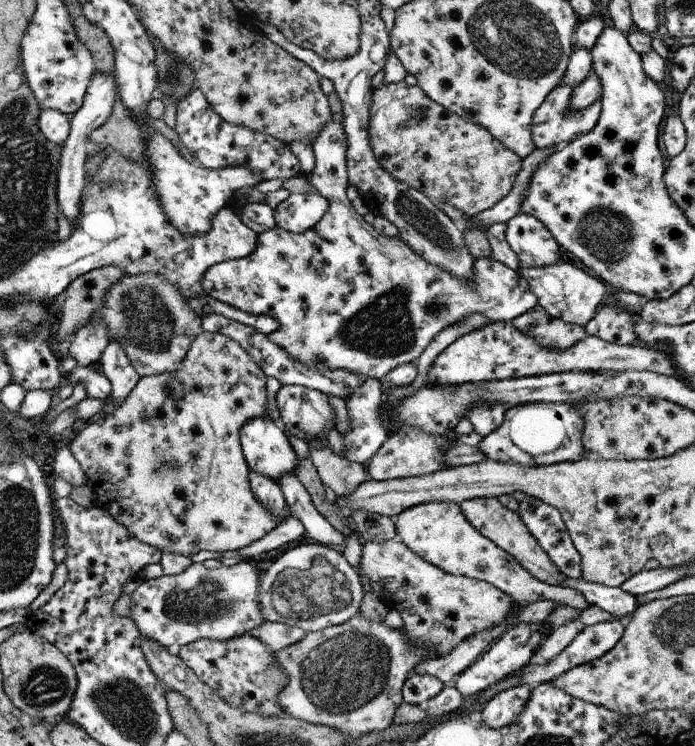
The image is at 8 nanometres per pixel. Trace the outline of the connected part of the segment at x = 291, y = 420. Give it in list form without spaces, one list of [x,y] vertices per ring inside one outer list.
[[[282,385],[276,395],[276,404],[284,432],[307,443],[310,438],[326,438],[335,427],[330,397],[305,386]]]

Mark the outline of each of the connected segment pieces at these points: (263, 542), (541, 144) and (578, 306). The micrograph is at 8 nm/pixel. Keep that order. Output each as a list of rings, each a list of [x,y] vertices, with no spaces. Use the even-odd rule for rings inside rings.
[[[290,516],[279,524],[274,530],[271,530],[256,542],[252,542],[250,546],[240,548],[239,554],[246,560],[253,560],[260,562],[259,555],[262,552],[268,552],[277,549],[284,543],[295,541],[303,538],[305,535],[305,528],[298,518]]]
[[[560,83],[536,108],[536,112],[532,116],[532,128],[530,128],[535,148],[540,148],[540,150],[552,148],[552,146],[559,148],[565,143],[576,140],[579,136],[588,134],[597,125],[601,113],[601,103],[593,102],[584,110],[570,110],[570,106],[568,106],[570,96],[572,96],[572,87]]]
[[[565,258],[544,268],[520,267],[519,273],[530,284],[530,290],[536,295],[539,308],[544,309],[554,318],[578,326],[587,325],[602,304],[609,300],[616,302],[626,298],[625,292],[612,290],[603,280],[590,276],[582,268],[567,262]]]

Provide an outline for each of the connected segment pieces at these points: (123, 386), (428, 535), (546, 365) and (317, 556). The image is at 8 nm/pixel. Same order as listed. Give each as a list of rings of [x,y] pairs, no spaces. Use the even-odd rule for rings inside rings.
[[[116,338],[109,340],[99,362],[104,376],[112,384],[111,396],[106,403],[106,410],[111,411],[126,400],[126,397],[141,378],[138,376],[138,372],[134,370],[122,344]]]
[[[431,502],[419,504],[402,511],[394,518],[397,534],[412,552],[421,556],[426,562],[441,568],[445,573],[467,576],[486,581],[514,598],[514,603],[522,606],[546,599],[564,606],[584,610],[590,606],[586,598],[570,587],[548,586],[536,580],[513,556],[502,550],[492,540],[482,536],[466,516],[462,514],[459,504],[452,502]]]
[[[494,321],[480,330],[459,336],[450,346],[438,354],[428,374],[429,385],[458,385],[463,383],[482,383],[494,380],[508,380],[563,373],[566,371],[652,371],[672,377],[676,366],[670,356],[654,348],[619,345],[609,343],[594,335],[587,334],[580,342],[575,342],[568,350],[542,348],[534,338],[522,334],[514,328],[512,321]]]
[[[301,542],[295,548],[284,552],[276,561],[268,563],[263,569],[261,606],[266,621],[280,622],[288,626],[298,626],[304,632],[319,631],[329,626],[344,624],[360,612],[364,598],[364,586],[360,575],[346,561],[341,550],[323,544]]]

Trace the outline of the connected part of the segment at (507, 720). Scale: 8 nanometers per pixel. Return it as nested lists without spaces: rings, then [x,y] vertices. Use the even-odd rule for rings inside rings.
[[[523,683],[496,694],[481,710],[482,720],[494,730],[518,722],[518,716],[524,712],[532,690],[532,685]]]

